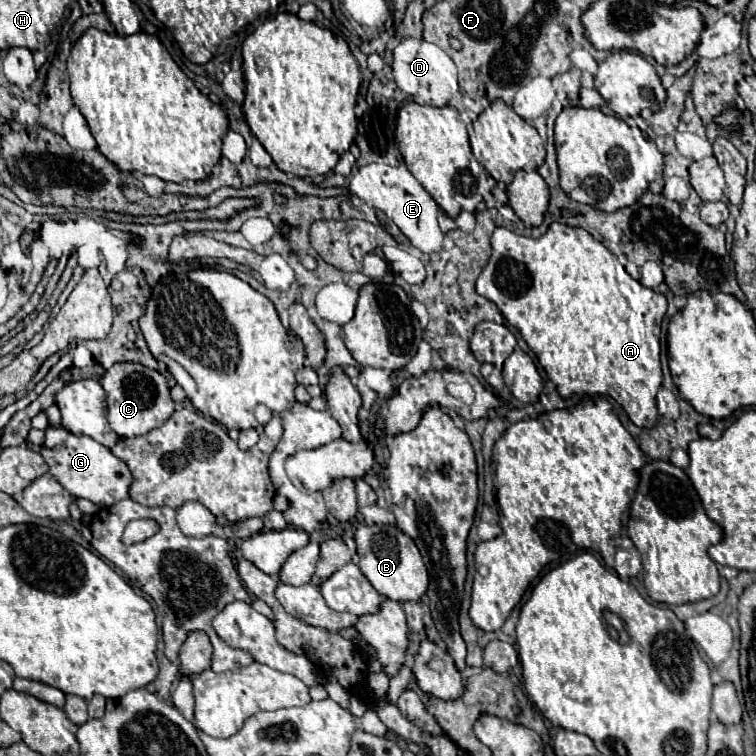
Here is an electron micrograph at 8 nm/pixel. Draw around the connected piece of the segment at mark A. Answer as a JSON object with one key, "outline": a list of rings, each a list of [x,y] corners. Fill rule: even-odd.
{"outline":[[[552,223],[542,237],[530,239],[498,227],[492,235],[490,261],[476,281],[476,293],[496,303],[504,319],[520,331],[562,397],[576,393],[610,395],[624,407],[634,425],[654,427],[658,423],[656,391],[662,383],[660,323],[668,307],[666,297],[632,279],[618,259],[588,231]]]}

